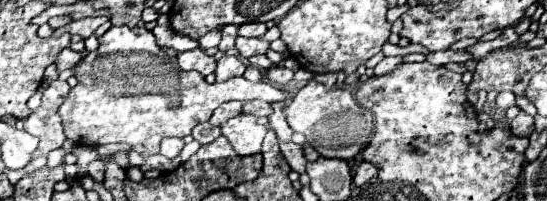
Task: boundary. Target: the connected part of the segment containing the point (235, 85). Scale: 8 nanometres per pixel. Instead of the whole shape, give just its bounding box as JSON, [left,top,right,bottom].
[59,27,289,155]

